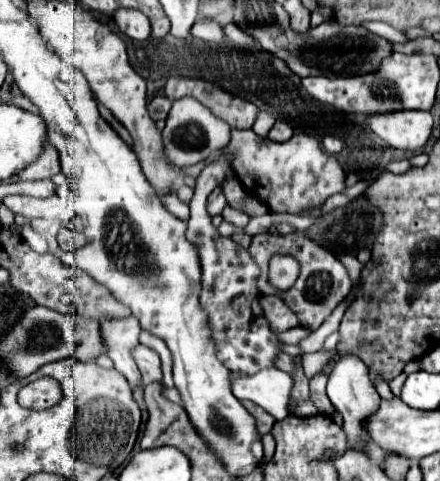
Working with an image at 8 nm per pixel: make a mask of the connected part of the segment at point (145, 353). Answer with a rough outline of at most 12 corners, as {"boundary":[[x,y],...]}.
{"boundary":[[138,344],[134,360],[142,384],[162,382],[160,356]]}

